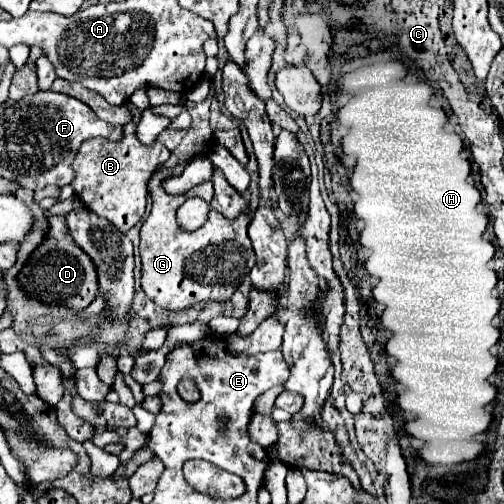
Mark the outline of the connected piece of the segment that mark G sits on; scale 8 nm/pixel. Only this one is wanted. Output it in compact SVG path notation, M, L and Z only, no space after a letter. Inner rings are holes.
M184 165L174 169L158 169L148 183L152 195L152 211L140 229L140 257L142 257L142 277L140 285L144 293L160 307L170 311L182 311L202 301L226 301L238 289L254 265L254 249L248 239L248 226L252 213L245 208L241 219L226 219L222 213L214 211L214 219L208 219L196 231L184 231L176 223L176 209L186 201L186 197L212 199L212 183L196 185L184 195L170 195L162 187L162 179L180 175Z

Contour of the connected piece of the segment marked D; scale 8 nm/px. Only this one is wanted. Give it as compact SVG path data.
M52 215L50 217L50 233L48 239L32 253L30 261L20 273L20 285L30 297L36 297L44 303L60 303L66 307L72 307L76 311L86 309L96 293L100 291L98 287L98 275L96 275L96 265L92 259L74 243L68 227L66 227L66 217L64 215Z

